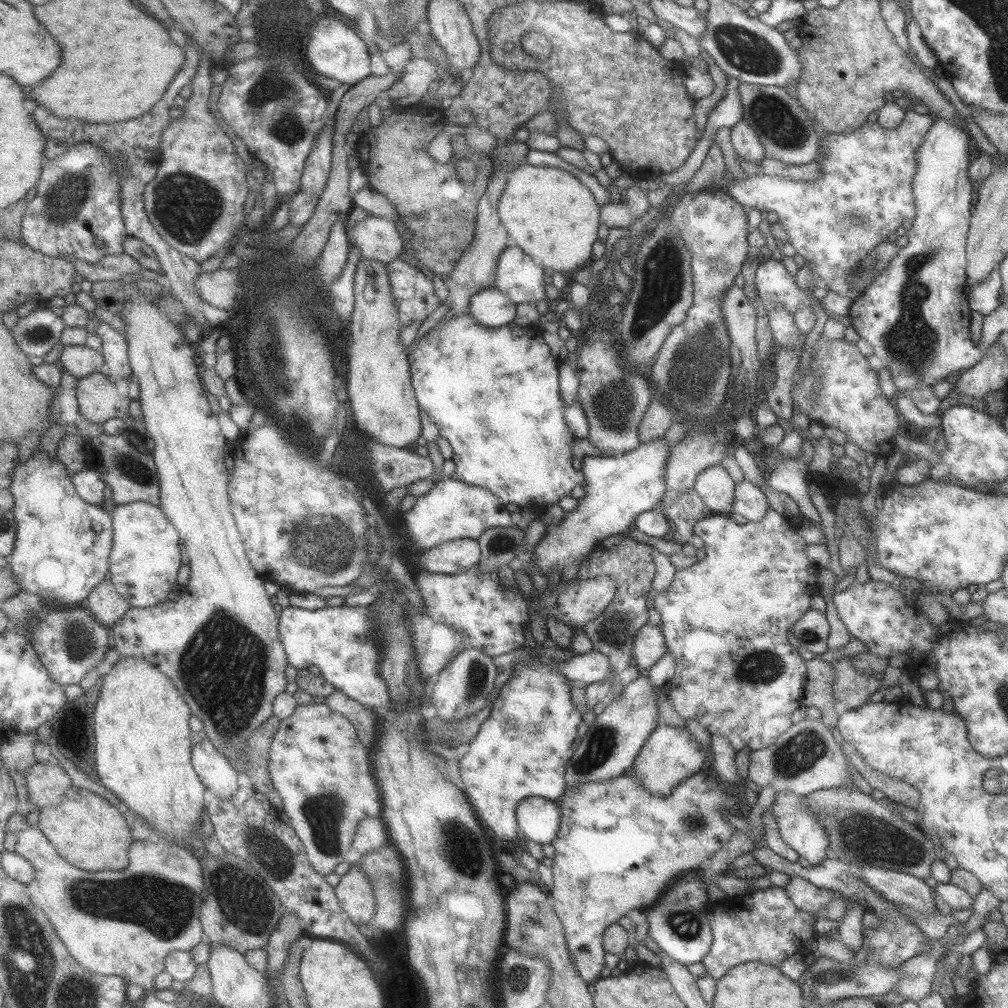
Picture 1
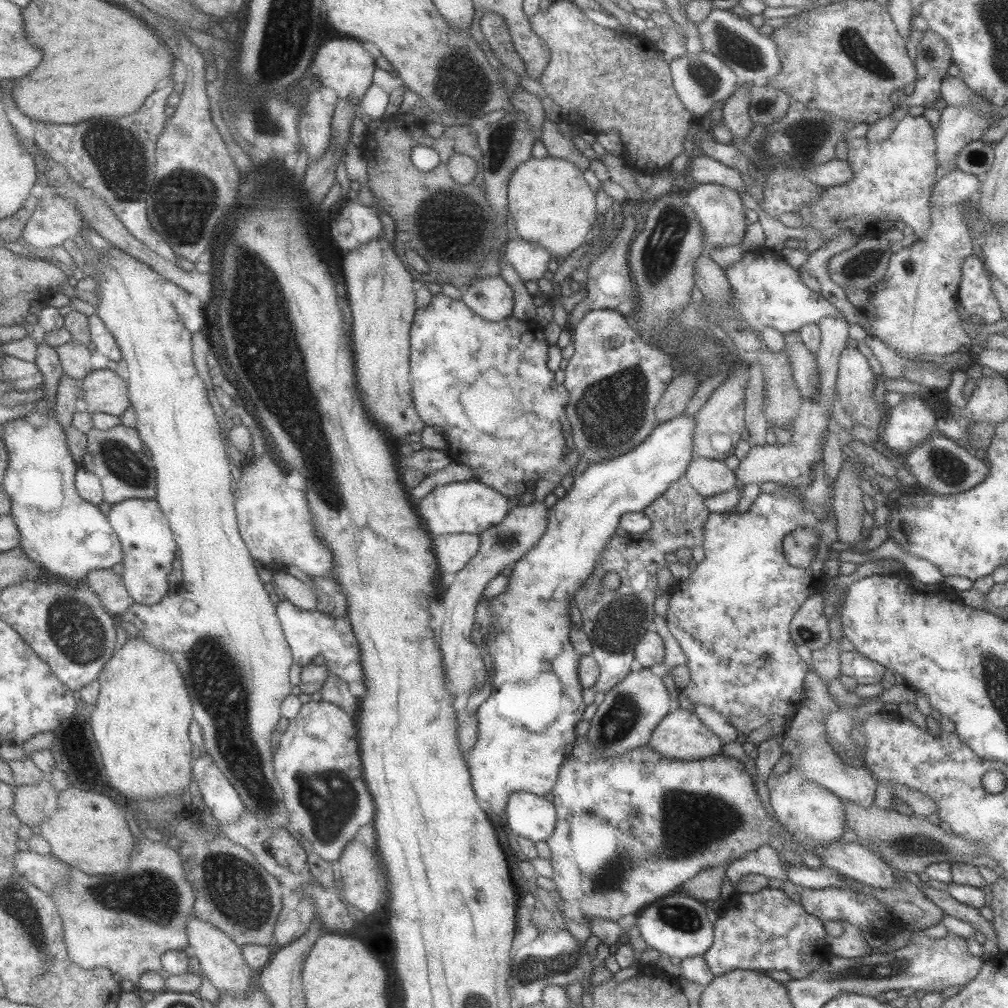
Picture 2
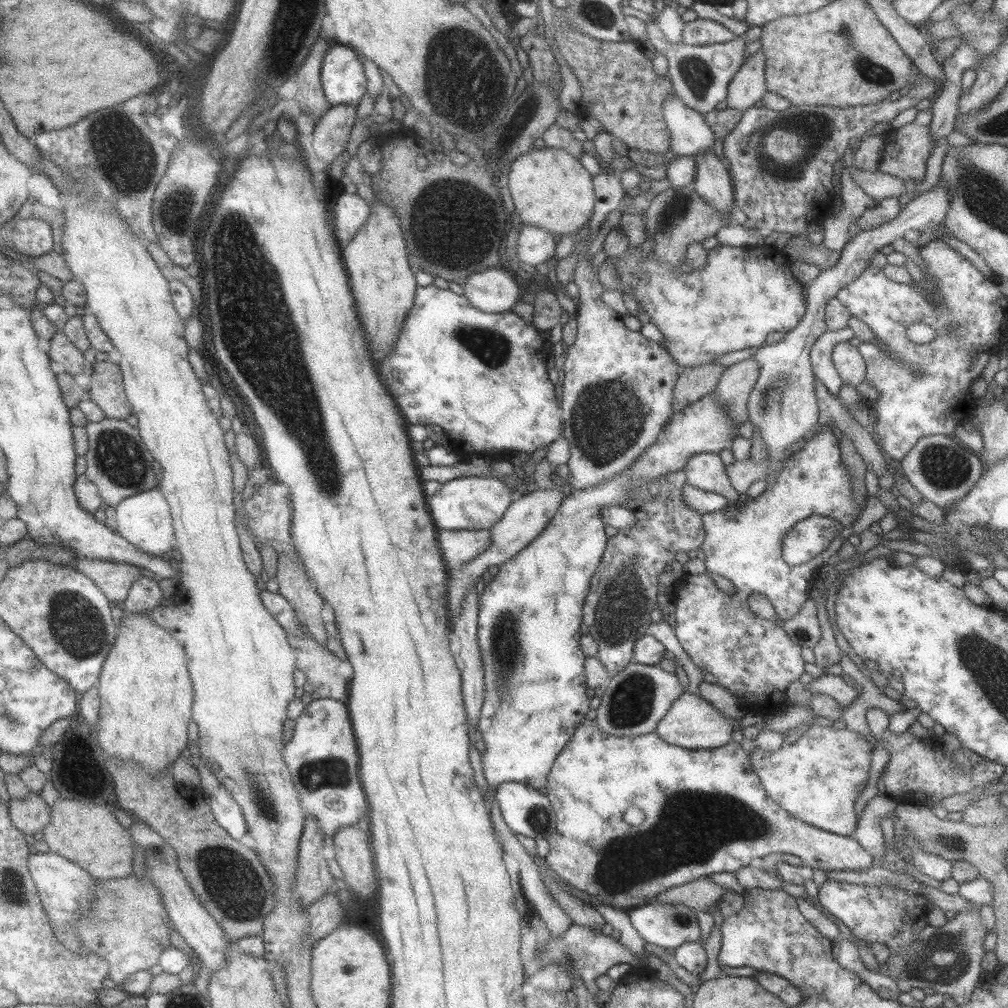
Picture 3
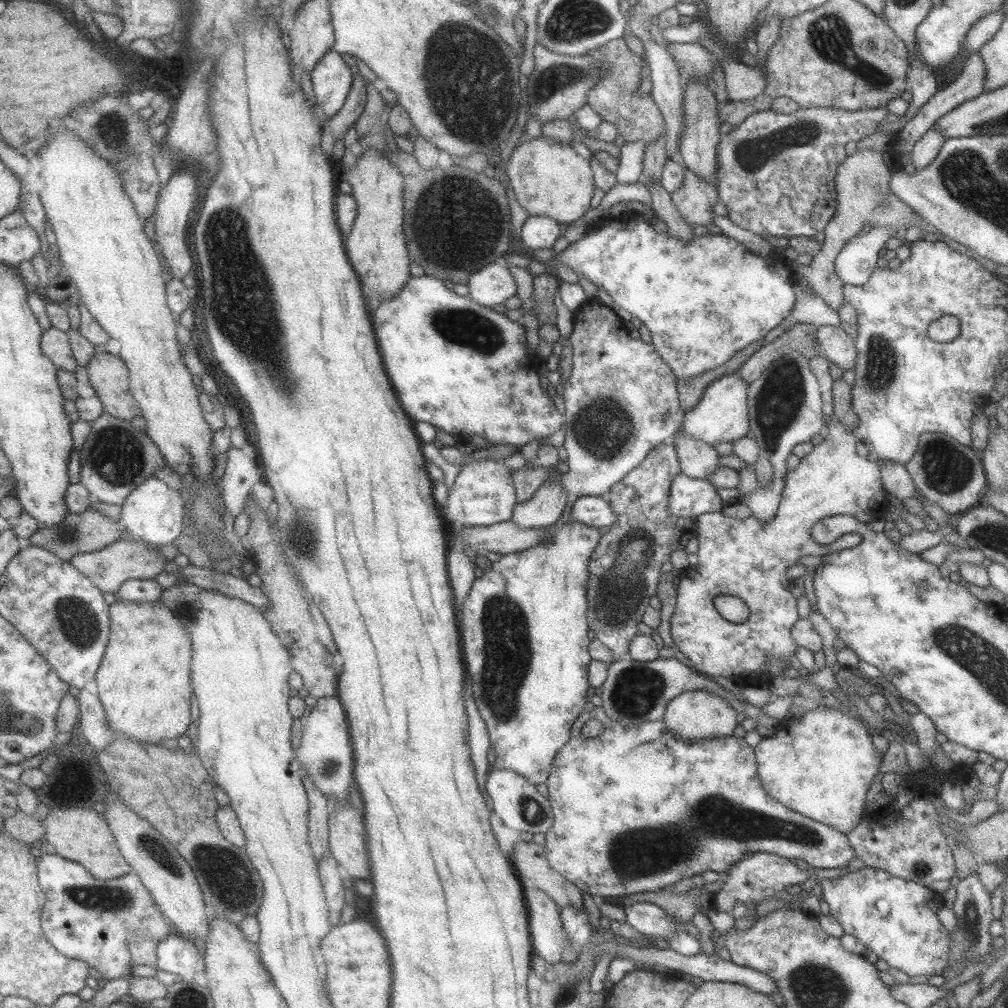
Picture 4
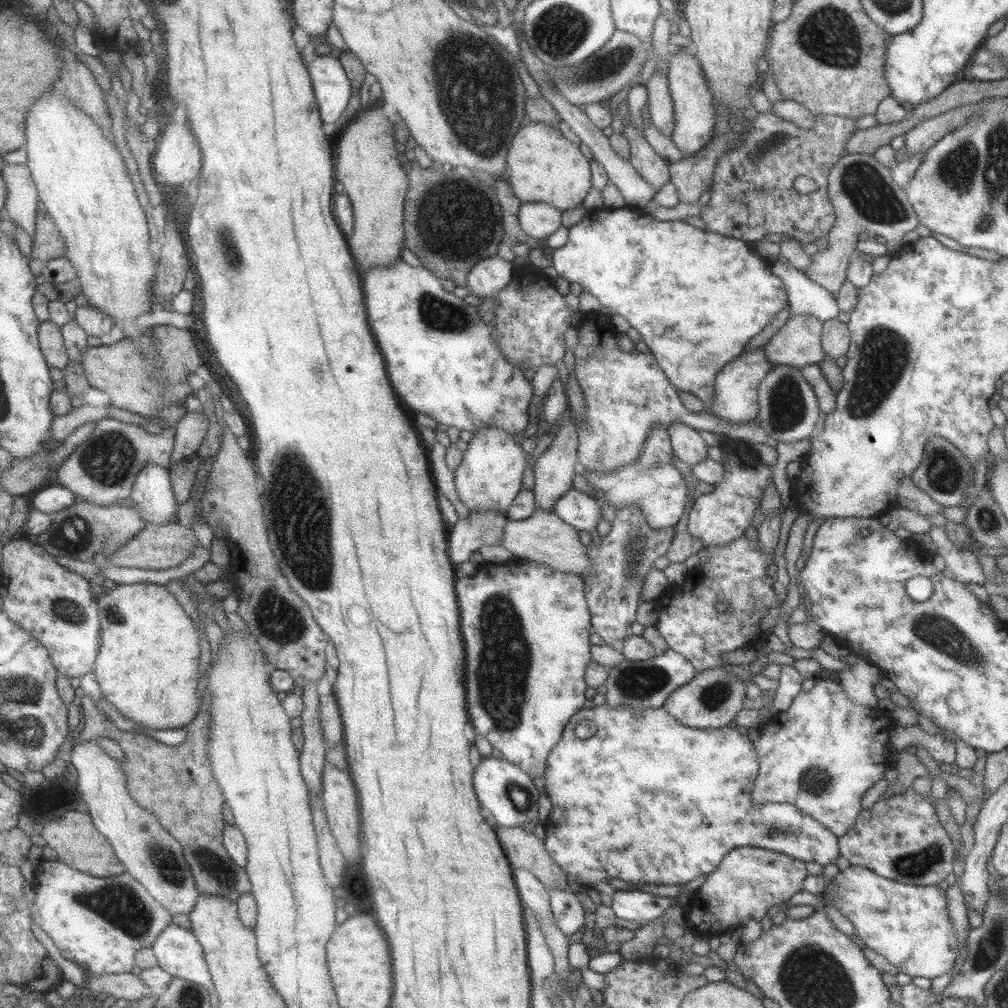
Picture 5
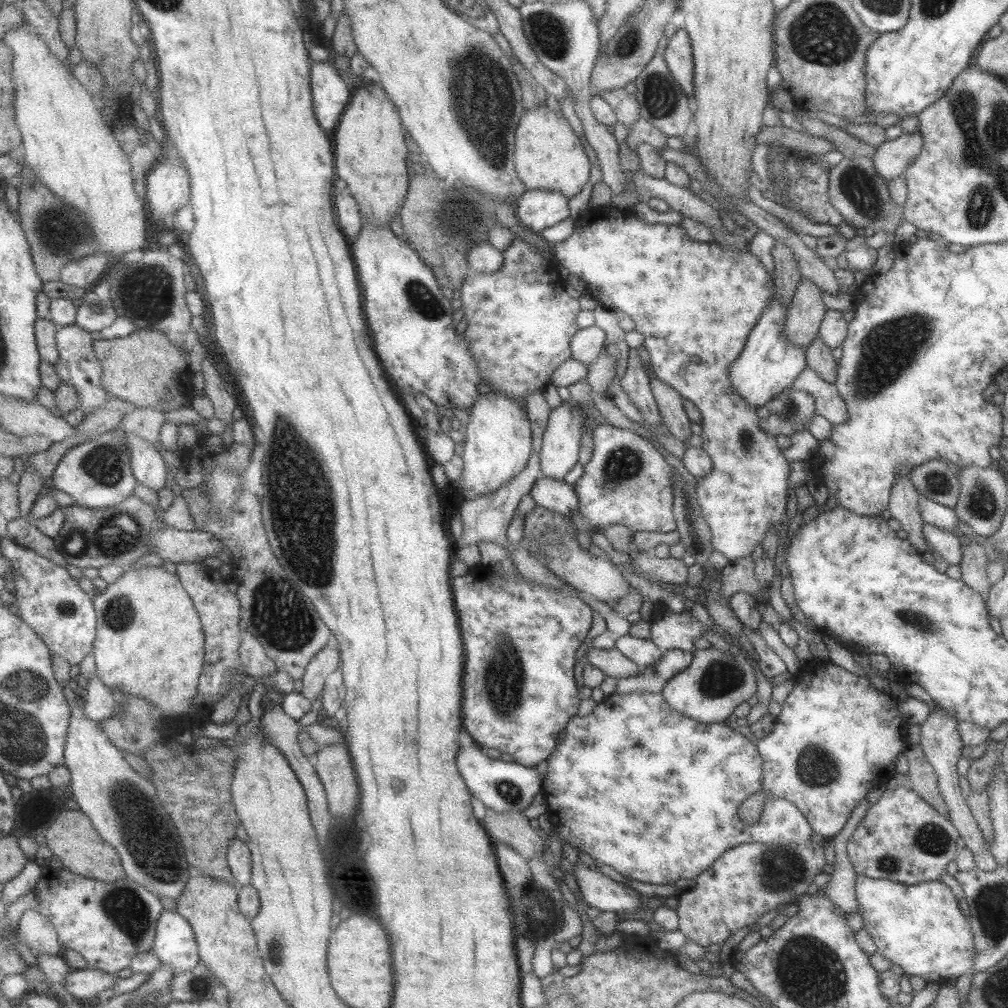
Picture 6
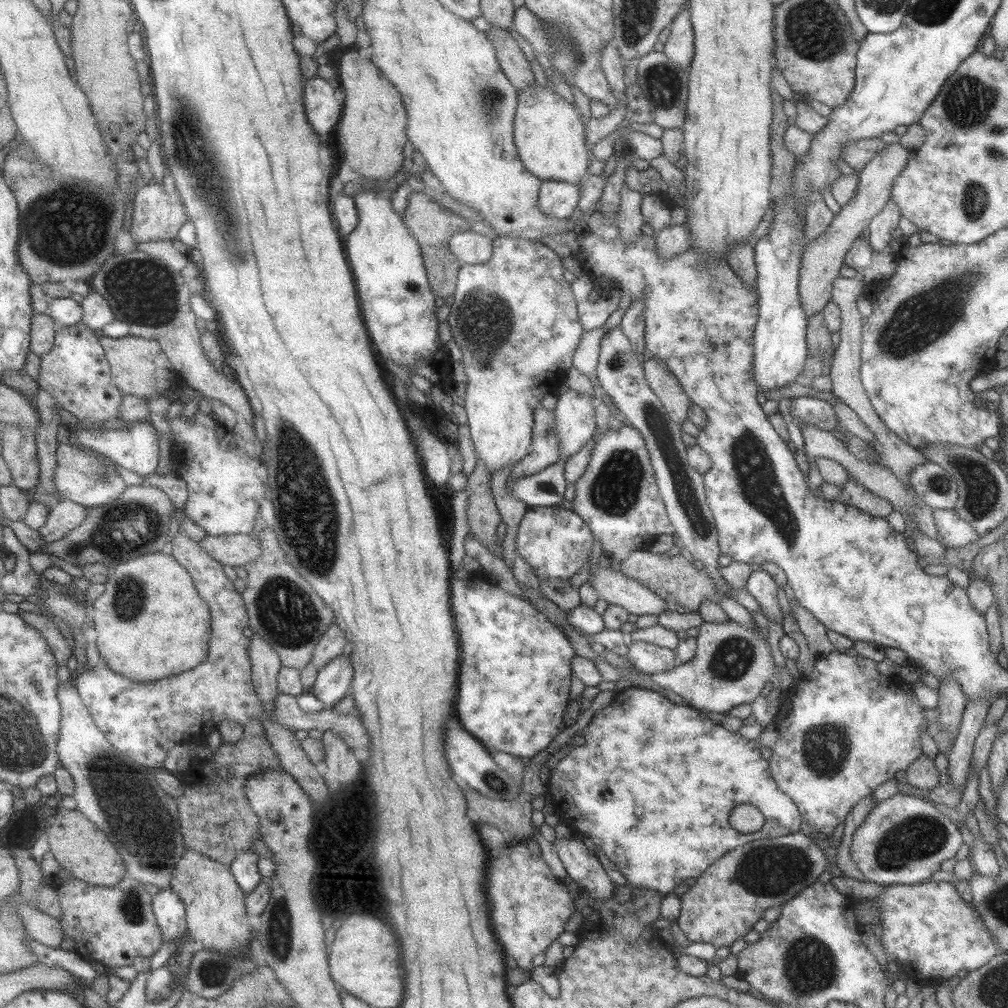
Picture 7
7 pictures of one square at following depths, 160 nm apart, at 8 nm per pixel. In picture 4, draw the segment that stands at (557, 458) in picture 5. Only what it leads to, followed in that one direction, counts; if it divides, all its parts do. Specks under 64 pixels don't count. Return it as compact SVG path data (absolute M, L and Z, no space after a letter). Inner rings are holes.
M547 479L527 502L516 503L510 519L525 528L553 525L560 522L561 512L569 498L559 481Z

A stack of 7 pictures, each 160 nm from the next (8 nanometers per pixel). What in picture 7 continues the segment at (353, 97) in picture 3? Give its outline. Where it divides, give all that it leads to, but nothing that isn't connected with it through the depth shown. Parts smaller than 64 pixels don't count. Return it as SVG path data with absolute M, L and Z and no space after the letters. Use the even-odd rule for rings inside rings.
M317 75L303 81L302 101L306 119L320 140L327 142L332 132L336 132L341 116L343 101L333 98L333 88L325 79Z

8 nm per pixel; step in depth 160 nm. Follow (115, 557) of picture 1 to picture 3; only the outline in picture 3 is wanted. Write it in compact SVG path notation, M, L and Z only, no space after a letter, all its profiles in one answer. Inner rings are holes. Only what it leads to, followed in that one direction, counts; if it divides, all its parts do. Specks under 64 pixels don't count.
M159 487L123 498L114 507L117 534L134 547L155 556L169 556L174 548L174 528L169 505ZM139 577L127 590L125 600L119 604L121 610L134 613L149 612L161 603L161 590L157 580Z

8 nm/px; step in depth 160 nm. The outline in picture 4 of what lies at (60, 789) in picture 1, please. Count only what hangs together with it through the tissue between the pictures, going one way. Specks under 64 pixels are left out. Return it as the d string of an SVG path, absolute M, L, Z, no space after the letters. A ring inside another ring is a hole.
M17 810L13 817L3 820L2 832L19 843L38 844L44 837L45 828L37 814L23 815Z

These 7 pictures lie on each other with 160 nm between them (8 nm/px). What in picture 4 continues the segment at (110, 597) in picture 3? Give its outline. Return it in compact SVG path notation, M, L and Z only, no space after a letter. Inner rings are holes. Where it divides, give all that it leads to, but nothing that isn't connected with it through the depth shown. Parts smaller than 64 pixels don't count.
M135 537L132 540L121 538L102 549L73 555L69 561L71 566L86 575L101 592L110 592L115 595L124 580L153 579L156 574L164 571L166 559L159 553L158 547Z

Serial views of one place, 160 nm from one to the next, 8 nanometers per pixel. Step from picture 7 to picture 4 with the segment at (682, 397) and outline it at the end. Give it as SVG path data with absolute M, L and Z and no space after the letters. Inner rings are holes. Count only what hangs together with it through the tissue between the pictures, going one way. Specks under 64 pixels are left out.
M677 435L672 445L681 473L686 476L704 479L719 466L717 451L692 436Z

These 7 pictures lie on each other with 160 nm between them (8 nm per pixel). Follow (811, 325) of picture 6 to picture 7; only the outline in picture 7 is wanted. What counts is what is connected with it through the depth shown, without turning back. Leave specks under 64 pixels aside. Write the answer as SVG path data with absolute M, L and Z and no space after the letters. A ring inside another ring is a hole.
M899 143L888 144L882 148L864 167L858 172L858 183L855 194L846 205L834 215L833 220L825 229L825 232L816 239L808 239L801 259L801 268L798 278L799 300L805 311L805 320L822 308L830 300L832 284L839 276L839 268L843 266L844 258L854 240L861 237L861 232L868 227L871 219L883 210L885 203L890 198L892 180L902 171L902 168L910 161L912 151Z

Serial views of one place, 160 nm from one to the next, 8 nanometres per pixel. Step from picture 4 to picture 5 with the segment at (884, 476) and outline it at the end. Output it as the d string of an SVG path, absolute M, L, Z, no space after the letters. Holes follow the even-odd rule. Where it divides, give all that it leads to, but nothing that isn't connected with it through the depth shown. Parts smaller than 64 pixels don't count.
M910 477L902 478L899 481L896 500L900 507L917 512L921 516L942 514L943 507L920 488L917 488Z

